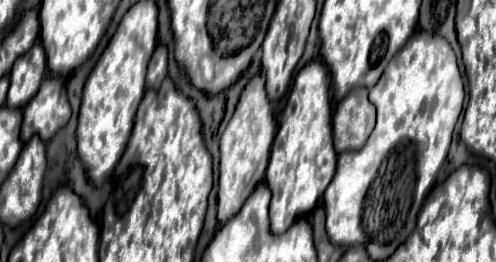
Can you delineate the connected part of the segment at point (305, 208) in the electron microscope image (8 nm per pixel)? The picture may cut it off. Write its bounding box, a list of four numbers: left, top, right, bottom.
[265,59,337,233]

